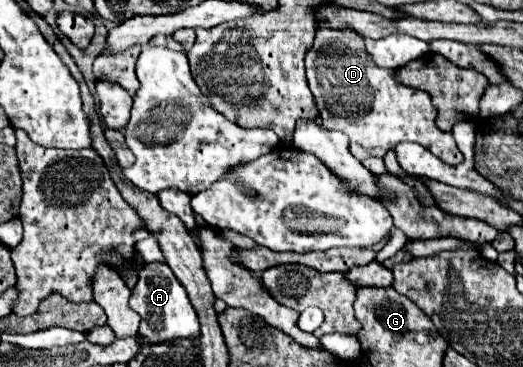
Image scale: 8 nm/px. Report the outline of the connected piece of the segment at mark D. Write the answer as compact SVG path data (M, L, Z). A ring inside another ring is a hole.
M316 25L314 45L308 49L304 63L320 123L328 129L346 133L350 139L350 153L360 161L366 157L384 157L400 141L414 141L448 165L462 163L464 157L452 133L440 131L434 123L436 109L430 95L396 81L394 69L374 65L364 49L364 37L354 33L354 29L326 29L326 25ZM318 43L332 45L320 49Z

